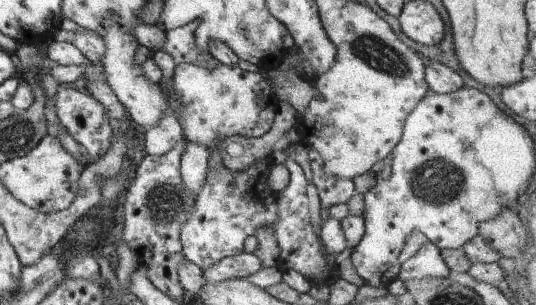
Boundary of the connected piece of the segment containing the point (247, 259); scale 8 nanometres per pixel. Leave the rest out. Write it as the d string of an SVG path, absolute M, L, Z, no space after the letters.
M242 252L241 254L222 258L219 262L201 270L205 283L216 283L227 279L241 279L259 272L263 263L258 256Z

